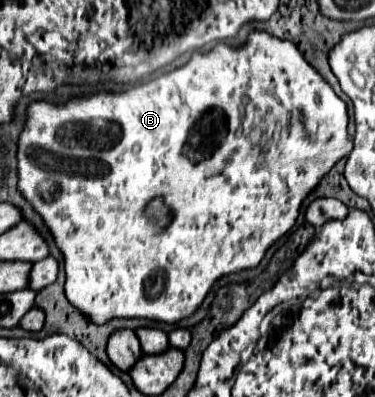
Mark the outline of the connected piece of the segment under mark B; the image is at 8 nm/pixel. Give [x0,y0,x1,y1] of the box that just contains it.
[18,32,352,324]

